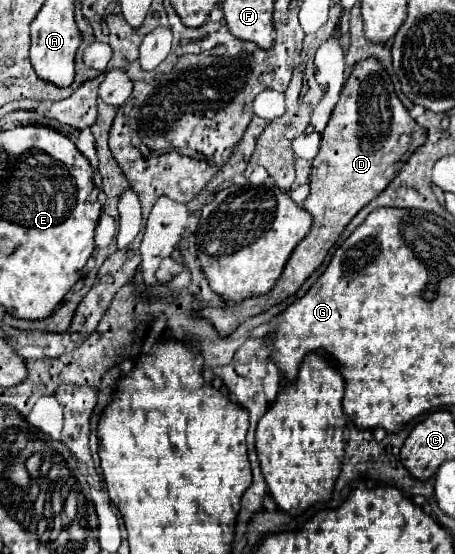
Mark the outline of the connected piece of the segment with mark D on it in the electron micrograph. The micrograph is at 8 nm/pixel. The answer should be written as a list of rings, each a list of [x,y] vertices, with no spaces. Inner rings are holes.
[[[368,58],[358,62],[340,92],[340,100],[334,106],[328,126],[322,132],[320,150],[314,158],[310,172],[310,194],[304,202],[304,208],[312,214],[312,230],[308,236],[296,246],[292,258],[288,260],[280,282],[276,282],[274,290],[264,296],[248,298],[238,304],[226,304],[224,308],[202,308],[198,312],[200,318],[206,318],[216,332],[224,338],[230,336],[238,324],[246,318],[256,316],[262,310],[268,310],[282,300],[290,298],[300,290],[300,286],[308,280],[308,276],[324,262],[326,254],[340,238],[342,230],[348,222],[370,202],[374,200],[398,174],[404,164],[426,140],[426,128],[416,124],[404,104],[394,94],[394,86],[386,70],[376,62],[376,58]],[[406,134],[412,138],[410,144],[402,146],[400,136]]]

